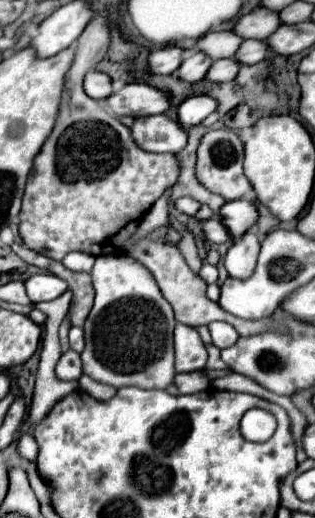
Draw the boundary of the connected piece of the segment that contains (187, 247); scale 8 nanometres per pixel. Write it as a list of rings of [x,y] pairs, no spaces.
[[[175,217],[170,219],[170,223],[182,235],[181,241],[179,241],[179,243],[175,243],[175,247],[177,247],[177,249],[181,251],[181,255],[185,257],[185,261],[187,261],[189,269],[191,269],[193,273],[199,273],[199,269],[201,269],[203,261],[201,261],[201,259],[199,259],[199,255],[197,255],[197,247],[195,247],[192,232],[186,225],[180,223]]]

